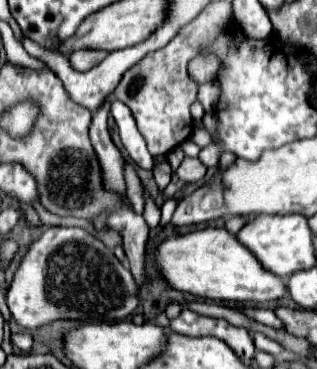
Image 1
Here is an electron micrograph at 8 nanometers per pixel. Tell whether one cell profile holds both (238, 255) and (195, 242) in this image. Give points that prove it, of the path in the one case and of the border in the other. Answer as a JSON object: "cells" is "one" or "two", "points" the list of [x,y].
{"cells":"one","points":[[217,249]]}

